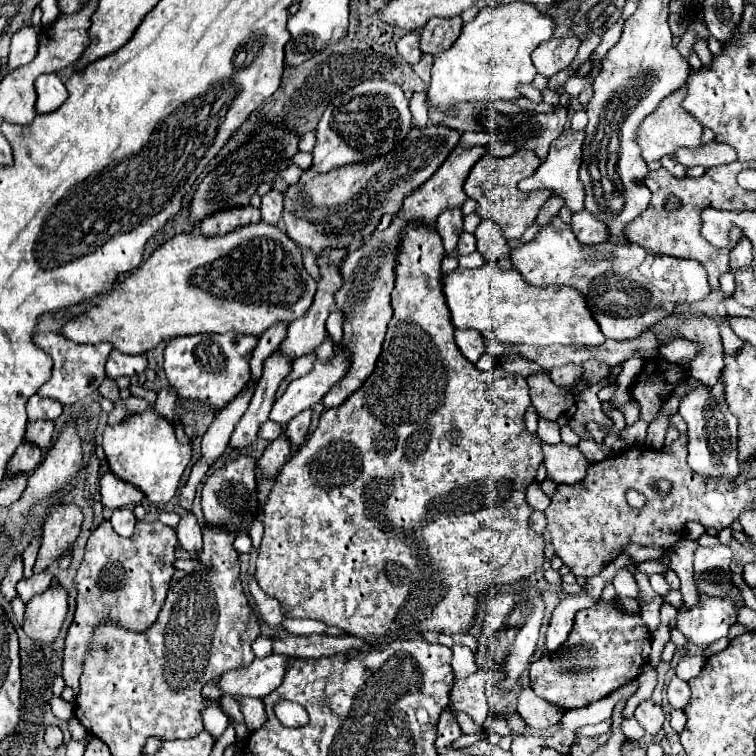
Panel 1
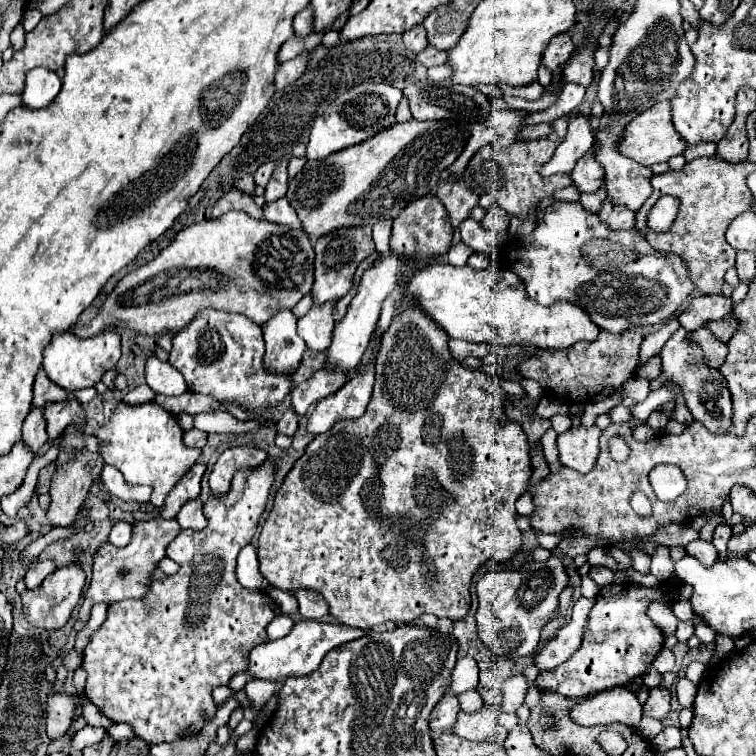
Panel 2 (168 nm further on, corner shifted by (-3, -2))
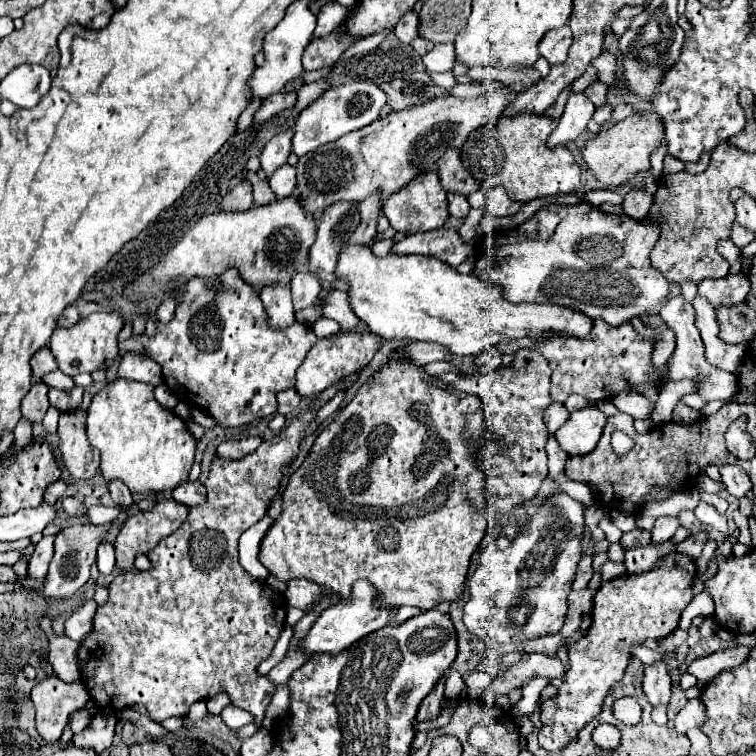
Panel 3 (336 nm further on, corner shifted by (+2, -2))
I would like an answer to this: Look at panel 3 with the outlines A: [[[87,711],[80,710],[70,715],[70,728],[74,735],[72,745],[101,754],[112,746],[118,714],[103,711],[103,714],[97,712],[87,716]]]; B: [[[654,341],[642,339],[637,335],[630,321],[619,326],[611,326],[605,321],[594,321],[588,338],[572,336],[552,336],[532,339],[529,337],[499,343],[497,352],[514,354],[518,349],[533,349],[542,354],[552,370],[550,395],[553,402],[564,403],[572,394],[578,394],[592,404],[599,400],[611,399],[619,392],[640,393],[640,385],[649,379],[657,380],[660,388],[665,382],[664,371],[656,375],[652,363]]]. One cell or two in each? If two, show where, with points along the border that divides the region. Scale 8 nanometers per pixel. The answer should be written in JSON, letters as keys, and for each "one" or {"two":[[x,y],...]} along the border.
{"A":{"two":[[92,716],[87,727],[79,733],[73,734]]},"B":"one"}

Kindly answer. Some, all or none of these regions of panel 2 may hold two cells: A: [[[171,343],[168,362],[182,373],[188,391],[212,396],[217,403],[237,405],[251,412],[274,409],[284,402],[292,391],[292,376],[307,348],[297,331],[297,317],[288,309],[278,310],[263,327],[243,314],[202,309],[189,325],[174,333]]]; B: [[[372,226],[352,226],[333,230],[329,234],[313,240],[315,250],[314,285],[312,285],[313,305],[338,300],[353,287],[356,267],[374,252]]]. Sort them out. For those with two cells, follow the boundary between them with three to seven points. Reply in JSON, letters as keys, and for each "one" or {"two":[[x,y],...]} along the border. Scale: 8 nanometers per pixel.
{"A":{"two":[[263,327],[264,367],[271,372],[278,373],[293,371]]},"B":"one"}

